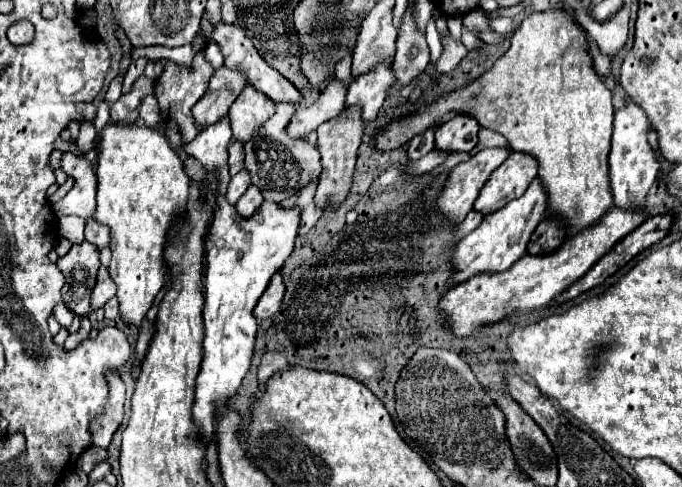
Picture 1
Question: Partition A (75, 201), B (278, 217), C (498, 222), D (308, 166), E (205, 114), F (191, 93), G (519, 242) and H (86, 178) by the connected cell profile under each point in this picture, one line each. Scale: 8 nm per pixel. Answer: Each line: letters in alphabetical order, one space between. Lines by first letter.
A H
B
C G
D
E
F

